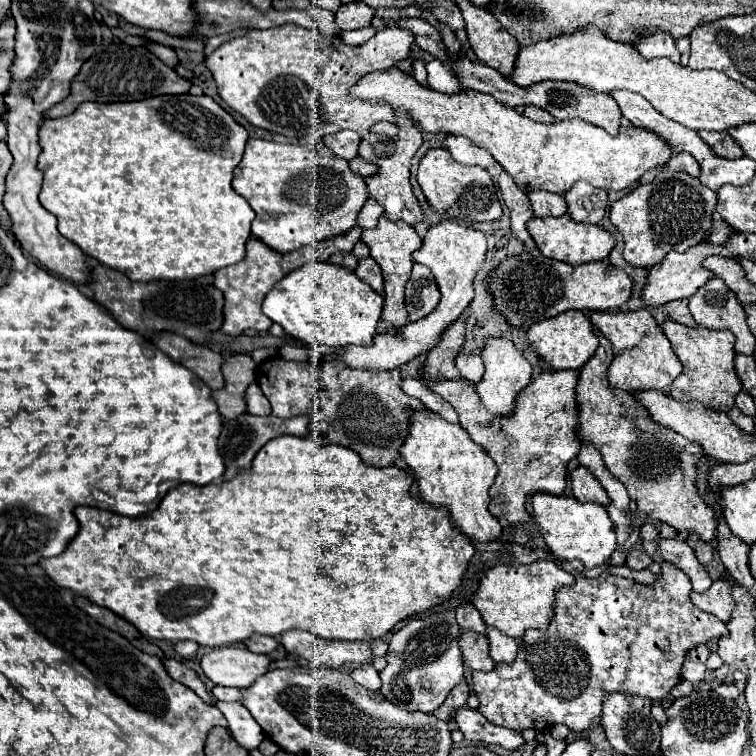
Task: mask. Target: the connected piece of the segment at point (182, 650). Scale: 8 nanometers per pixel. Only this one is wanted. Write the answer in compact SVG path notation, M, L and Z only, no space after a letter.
M176 641L176 643L172 643L172 645L174 645L174 651L176 651L180 657L184 657L184 659L194 657L194 653L196 653L192 641Z

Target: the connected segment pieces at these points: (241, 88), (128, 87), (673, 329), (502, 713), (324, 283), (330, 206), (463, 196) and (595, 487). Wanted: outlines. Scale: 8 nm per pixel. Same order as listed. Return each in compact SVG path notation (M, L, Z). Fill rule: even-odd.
M280 25L272 29L254 29L244 37L236 37L224 45L220 45L212 55L206 57L206 67L212 71L220 97L242 117L246 117L252 125L268 129L272 133L282 133L286 137L304 137L312 135L322 139L324 135L338 133L344 129L352 131L368 131L378 121L394 121L394 111L384 105L372 105L348 95L348 89L366 73L382 71L394 67L396 61L406 59L410 55L410 45L414 43L412 33L400 27L384 27L378 31L368 43L360 47L346 45L338 35L320 35L312 29L304 29L300 25Z
M126 43L108 45L96 51L80 69L80 73L72 81L72 95L68 95L60 105L54 105L44 113L44 117L66 117L84 101L136 101L152 95L180 95L188 93L190 81L182 79L174 69L166 67L156 55L152 55L146 47L132 47Z
M674 321L662 325L664 335L672 343L674 353L684 365L684 371L674 379L670 395L676 401L698 401L714 411L728 411L734 407L734 395L742 391L740 379L734 371L734 335L730 331L708 331L704 327L684 327Z
M662 563L662 577L658 577L654 585L642 585L610 573L602 573L596 579L588 579L578 573L574 587L562 587L556 593L556 615L548 629L528 629L512 665L498 663L490 673L474 671L472 689L480 699L478 711L494 725L510 727L514 731L544 731L550 725L564 723L572 731L580 733L600 715L602 699L608 691L642 695L652 701L666 699L680 679L686 651L698 643L724 635L728 635L726 625L692 603L690 581L674 565Z
M314 261L302 269L288 273L280 283L276 283L266 295L262 311L296 339L314 345L342 347L348 343L372 345L382 313L382 303L384 297L368 289L368 285L360 281L352 271L338 265Z
M248 139L244 157L234 169L232 187L256 211L252 235L278 253L290 253L304 245L346 233L356 225L356 217L368 199L364 179L354 175L348 161L340 159L324 147L324 143L288 145Z
M430 149L422 157L418 167L418 185L426 195L432 211L452 217L452 207L454 207L454 221L458 221L464 227L470 227L474 223L496 221L502 217L502 205L498 201L496 187L488 171L476 165L468 167L468 165L456 163L448 153L448 149Z
M576 467L574 471L570 471L572 477L572 493L578 501L582 503L598 503L598 505L608 505L608 495L604 493L604 487L596 481L596 477L592 477L592 473L584 467Z

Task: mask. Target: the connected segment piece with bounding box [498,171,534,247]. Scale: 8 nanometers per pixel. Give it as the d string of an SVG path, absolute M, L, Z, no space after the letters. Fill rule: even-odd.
M502 171L502 175L498 177L498 187L500 187L500 193L502 193L504 205L510 209L512 231L516 233L516 237L520 241L524 241L524 245L534 247L534 241L532 241L532 237L526 231L526 221L534 217L526 193L516 187L516 183L512 181L512 177L506 171Z

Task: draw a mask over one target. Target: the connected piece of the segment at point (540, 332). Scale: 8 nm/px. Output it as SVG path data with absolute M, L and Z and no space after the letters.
M566 311L554 319L544 319L540 323L534 323L528 329L528 339L532 349L538 353L538 357L556 371L562 369L580 369L596 351L598 339L592 333L590 319L584 311Z

